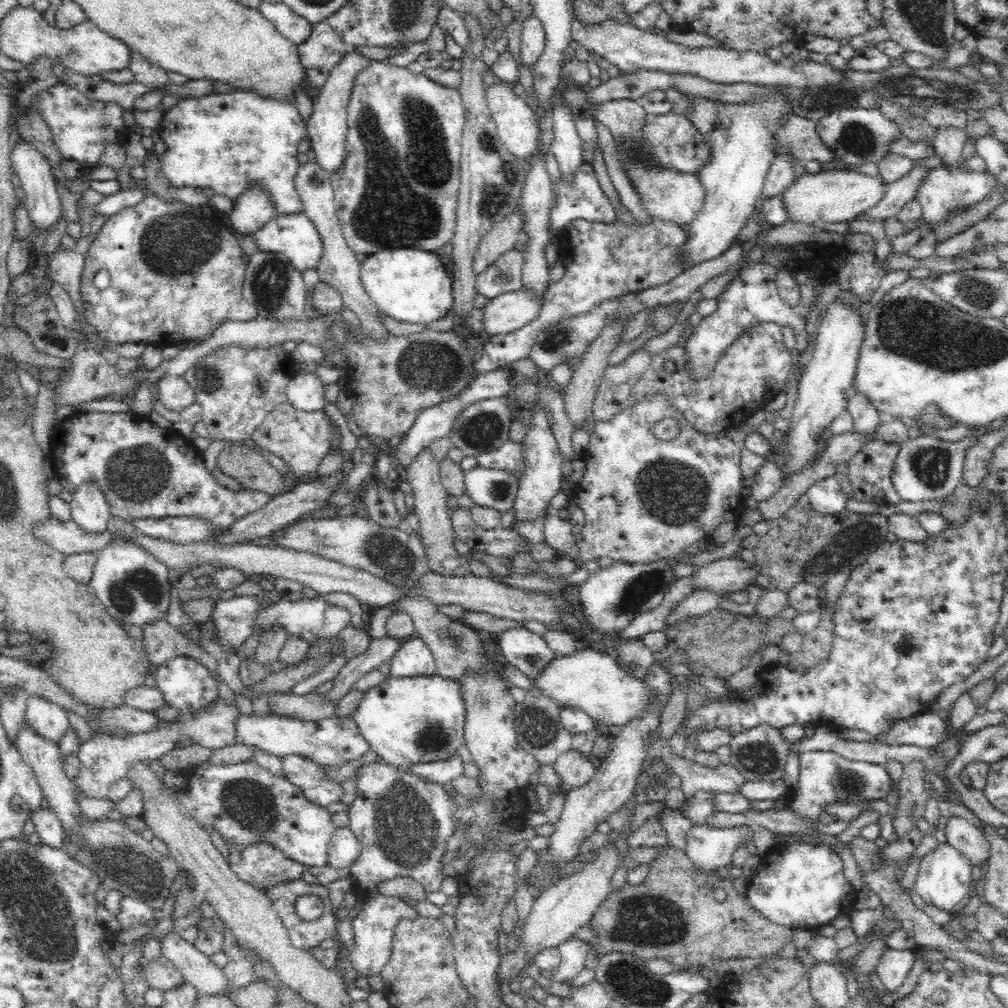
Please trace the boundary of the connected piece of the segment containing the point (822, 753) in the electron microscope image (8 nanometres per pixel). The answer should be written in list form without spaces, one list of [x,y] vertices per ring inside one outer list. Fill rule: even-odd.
[[[812,750],[799,752],[800,778],[798,786],[800,792],[787,792],[785,806],[789,806],[799,816],[818,818],[824,804],[832,802],[846,802],[859,804],[863,800],[884,798],[890,792],[891,776],[885,766],[864,761],[854,762],[838,753],[826,750]]]

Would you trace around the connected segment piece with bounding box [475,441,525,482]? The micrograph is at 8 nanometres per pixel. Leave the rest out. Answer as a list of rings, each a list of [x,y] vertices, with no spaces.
[[[506,442],[492,452],[483,452],[478,456],[477,464],[492,470],[502,470],[514,475],[519,480],[525,469],[522,442]]]

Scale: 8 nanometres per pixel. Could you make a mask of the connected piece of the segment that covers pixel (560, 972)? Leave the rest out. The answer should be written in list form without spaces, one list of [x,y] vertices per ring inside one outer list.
[[[570,938],[561,942],[558,946],[561,960],[554,968],[550,970],[550,976],[553,983],[570,983],[572,979],[578,976],[578,973],[585,968],[584,961],[588,954],[588,943],[584,940]]]

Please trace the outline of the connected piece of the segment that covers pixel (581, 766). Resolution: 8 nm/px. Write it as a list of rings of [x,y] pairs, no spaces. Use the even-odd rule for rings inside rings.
[[[570,749],[560,754],[554,764],[556,773],[564,781],[566,788],[582,788],[594,778],[599,761],[591,756],[584,756],[577,750]]]

